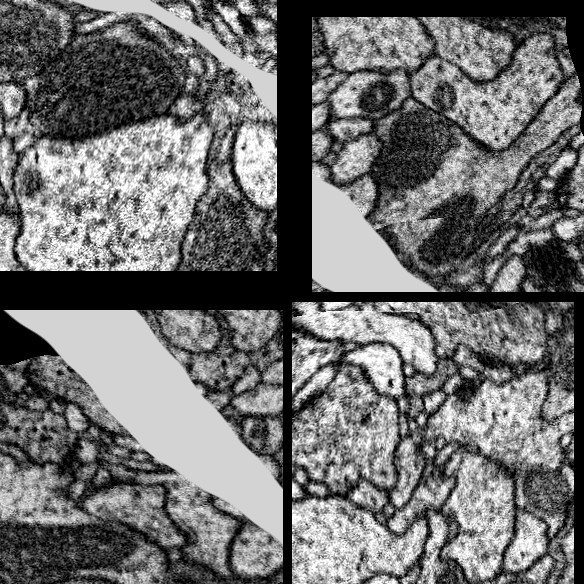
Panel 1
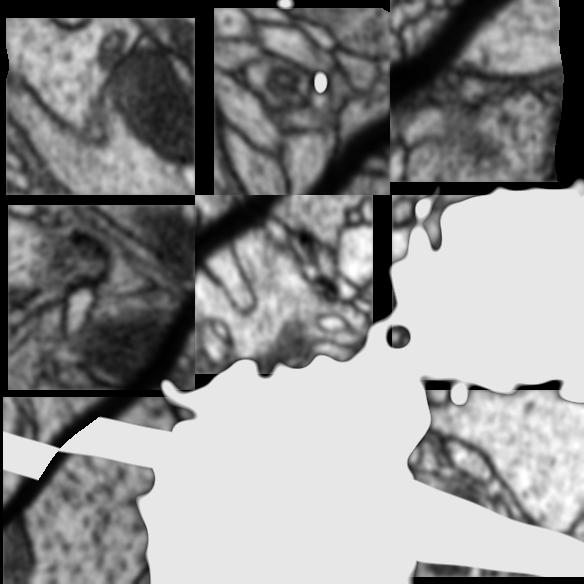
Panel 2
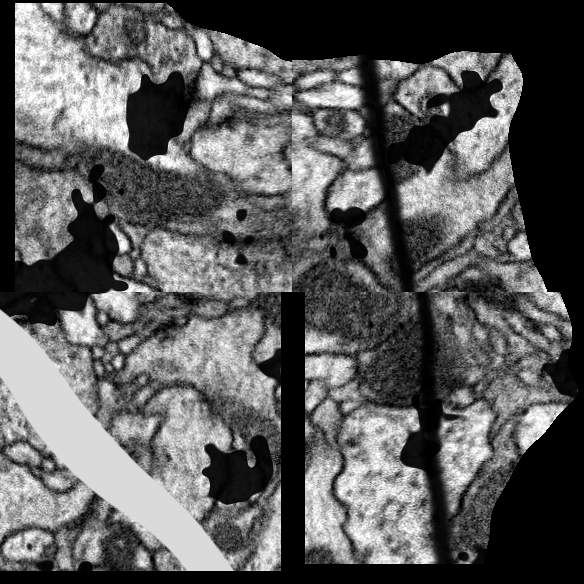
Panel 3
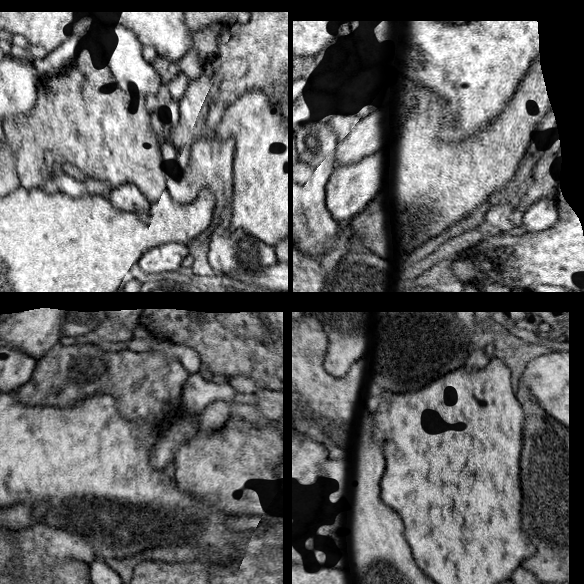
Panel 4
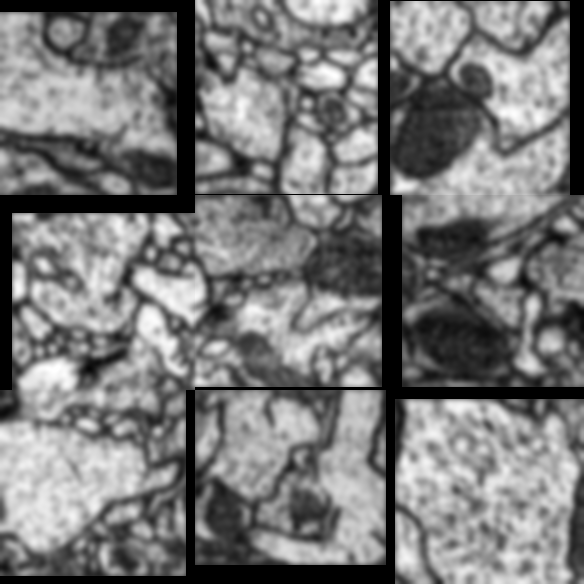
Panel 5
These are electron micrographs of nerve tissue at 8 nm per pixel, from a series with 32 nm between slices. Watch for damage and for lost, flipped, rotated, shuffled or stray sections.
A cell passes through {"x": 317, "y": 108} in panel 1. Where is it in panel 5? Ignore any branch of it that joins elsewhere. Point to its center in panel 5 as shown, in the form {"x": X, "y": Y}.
{"x": 328, "y": 76}

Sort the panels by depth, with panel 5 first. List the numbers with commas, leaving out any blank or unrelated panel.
5, 2, 4, 3, 1

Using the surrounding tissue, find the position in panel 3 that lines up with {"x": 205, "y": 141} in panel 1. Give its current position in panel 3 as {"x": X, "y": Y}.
{"x": 488, "y": 421}

